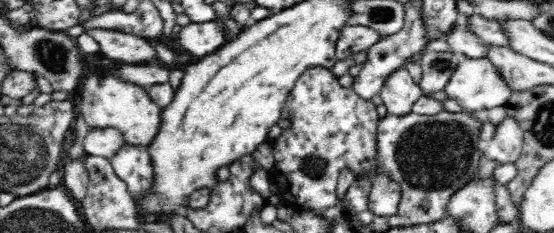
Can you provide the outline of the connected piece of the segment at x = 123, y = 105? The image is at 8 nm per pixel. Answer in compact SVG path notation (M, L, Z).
M96 72L86 76L82 83L82 102L77 112L90 128L117 128L126 144L137 147L147 146L154 140L163 110L152 101L145 87Z

